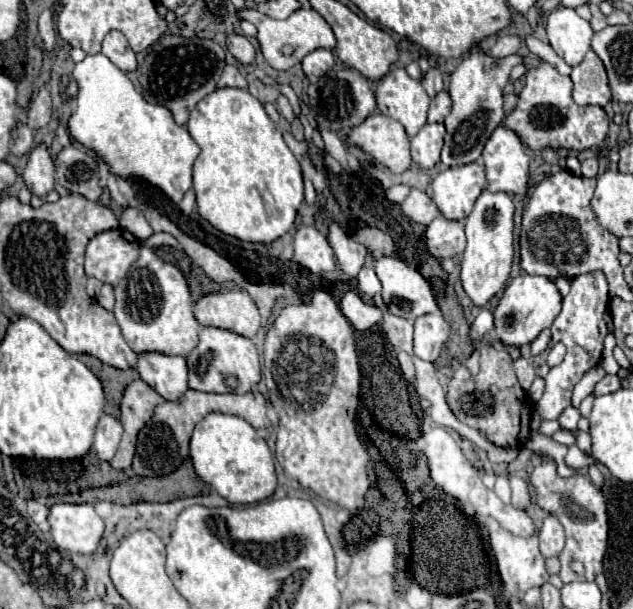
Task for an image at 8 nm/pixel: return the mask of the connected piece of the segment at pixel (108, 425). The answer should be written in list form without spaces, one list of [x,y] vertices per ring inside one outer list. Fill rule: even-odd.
[[[103,414],[95,432],[95,442],[93,442],[93,448],[99,460],[111,460],[115,456],[121,436],[123,436],[121,422],[115,416]]]

